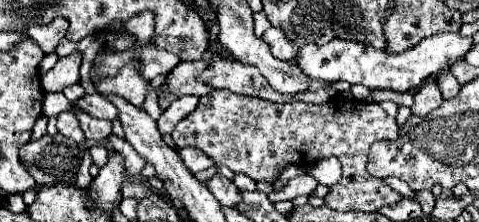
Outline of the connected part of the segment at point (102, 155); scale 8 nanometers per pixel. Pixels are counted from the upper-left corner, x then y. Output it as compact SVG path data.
M94 145L94 147L90 147L90 157L92 157L94 165L102 167L108 161L108 149L102 145Z

